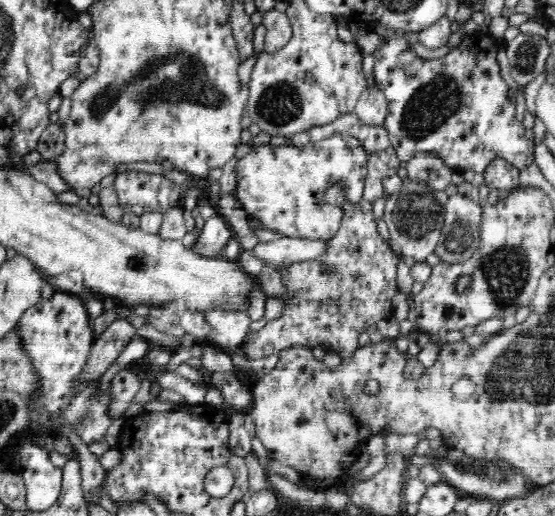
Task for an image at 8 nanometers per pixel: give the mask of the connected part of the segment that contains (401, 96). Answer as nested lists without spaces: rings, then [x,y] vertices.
[[[383,30],[383,35],[386,36],[386,42],[380,44],[373,53],[375,59],[373,77],[376,86],[384,91],[386,100],[388,101],[388,110],[385,115],[383,126],[388,132],[390,143],[392,143],[392,147],[394,147],[398,158],[401,161],[408,162],[417,152],[436,153],[438,157],[444,159],[444,163],[450,166],[450,168],[454,170],[462,170],[463,172],[466,170],[474,170],[476,174],[482,174],[494,158],[503,158],[518,170],[522,170],[522,168],[526,168],[526,166],[535,162],[535,142],[526,138],[525,124],[516,120],[516,99],[514,90],[506,84],[506,80],[504,80],[502,74],[500,74],[497,54],[501,49],[501,42],[498,38],[494,38],[489,32],[484,35],[482,33],[476,33],[475,35],[462,36],[460,38],[460,44],[456,47],[452,46],[452,51],[448,52],[446,56],[442,56],[439,60],[424,60],[424,58],[420,58],[412,52],[409,43],[406,42],[406,38],[397,37],[392,31],[385,30]]]

